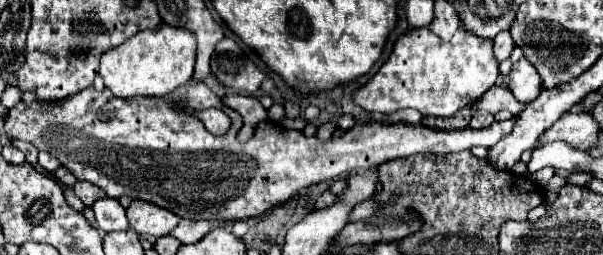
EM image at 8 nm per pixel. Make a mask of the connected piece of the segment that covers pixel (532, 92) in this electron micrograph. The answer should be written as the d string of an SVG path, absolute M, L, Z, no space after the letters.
M523 57L517 63L513 63L511 73L507 77L507 87L511 89L517 101L529 103L541 93L541 77L535 71L535 67Z

